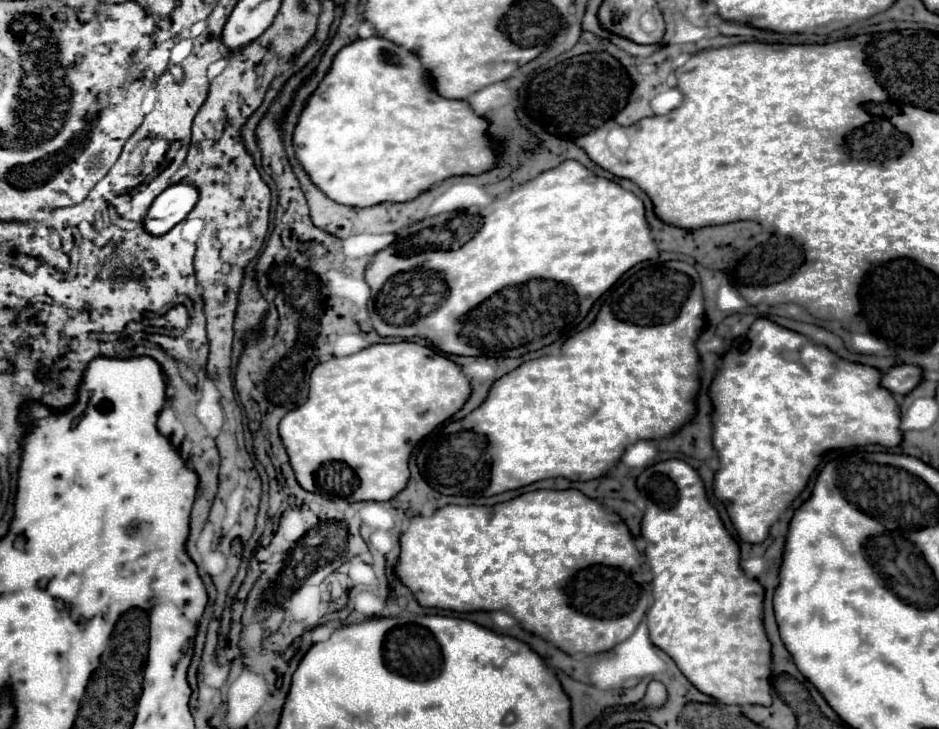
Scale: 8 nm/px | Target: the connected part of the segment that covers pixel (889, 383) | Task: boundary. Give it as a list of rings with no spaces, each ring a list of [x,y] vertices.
[[[895,365],[887,373],[883,373],[881,385],[889,389],[893,395],[907,395],[923,381],[921,367],[915,365]]]

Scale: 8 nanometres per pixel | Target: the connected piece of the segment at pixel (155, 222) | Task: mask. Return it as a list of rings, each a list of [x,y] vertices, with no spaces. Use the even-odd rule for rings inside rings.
[[[193,183],[169,185],[149,207],[145,217],[145,229],[153,235],[163,235],[179,221],[183,221],[199,201],[199,189]]]

